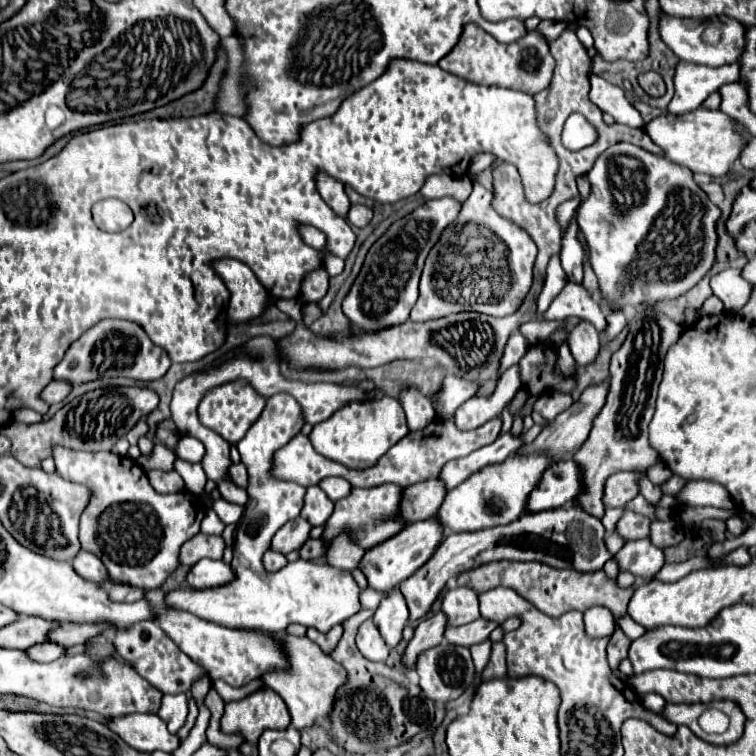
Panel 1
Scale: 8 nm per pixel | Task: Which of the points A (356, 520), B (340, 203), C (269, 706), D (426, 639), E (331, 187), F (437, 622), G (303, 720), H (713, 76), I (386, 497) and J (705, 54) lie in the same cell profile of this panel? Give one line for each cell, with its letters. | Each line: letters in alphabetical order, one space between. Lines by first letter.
A I
B E
C
D F
G
H
J

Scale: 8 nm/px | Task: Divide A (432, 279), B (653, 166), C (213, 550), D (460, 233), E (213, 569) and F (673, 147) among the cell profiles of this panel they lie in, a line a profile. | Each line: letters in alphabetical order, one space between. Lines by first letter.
A D
B
C
E
F

